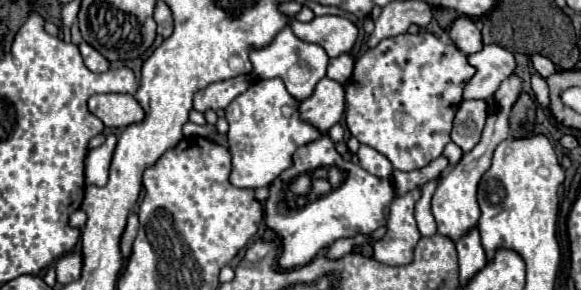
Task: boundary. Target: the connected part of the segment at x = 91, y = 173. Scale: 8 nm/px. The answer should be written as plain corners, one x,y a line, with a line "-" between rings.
109,134
107,140
99,148
93,148
87,154
87,158
85,158
85,184
93,184
93,186
107,184
115,144
117,144
117,136

